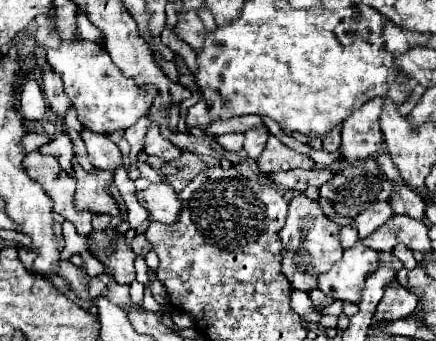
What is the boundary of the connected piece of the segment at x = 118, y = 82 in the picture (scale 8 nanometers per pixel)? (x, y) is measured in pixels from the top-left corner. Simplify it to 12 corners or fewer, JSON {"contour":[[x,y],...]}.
{"contour":[[104,47],[48,49],[78,121],[102,135],[134,125],[156,87],[124,77]]}

